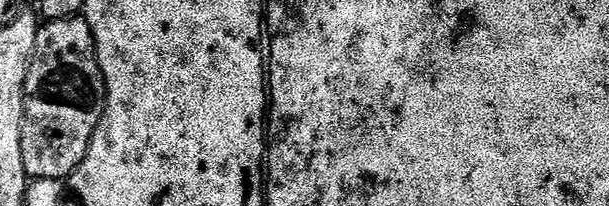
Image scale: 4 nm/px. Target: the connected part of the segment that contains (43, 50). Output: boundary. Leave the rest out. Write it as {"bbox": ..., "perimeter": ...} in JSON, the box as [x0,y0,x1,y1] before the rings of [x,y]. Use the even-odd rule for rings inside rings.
{"bbox":[24,16,108,181],"perimeter":[[[83,16],[57,21],[44,21],[38,31],[36,50],[24,88],[26,98],[26,152],[24,162],[29,178],[64,181],[82,163],[90,147],[90,139],[104,114],[108,92],[98,63],[94,35]]]}

